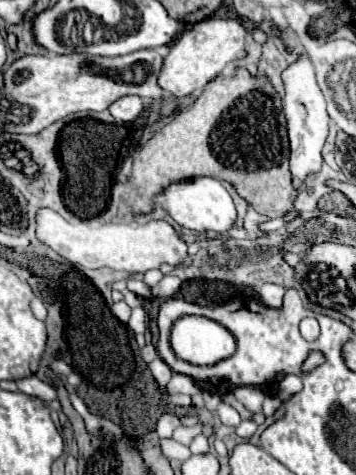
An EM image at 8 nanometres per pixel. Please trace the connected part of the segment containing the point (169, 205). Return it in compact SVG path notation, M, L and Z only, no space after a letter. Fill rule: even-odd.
M199 177L199 179L191 179L191 181L173 183L157 199L163 205L163 209L181 227L187 227L197 233L223 235L235 225L235 219L237 219L237 211L235 211L235 205L233 205L229 191L223 187L223 183L219 183L217 179L211 179L211 177Z

